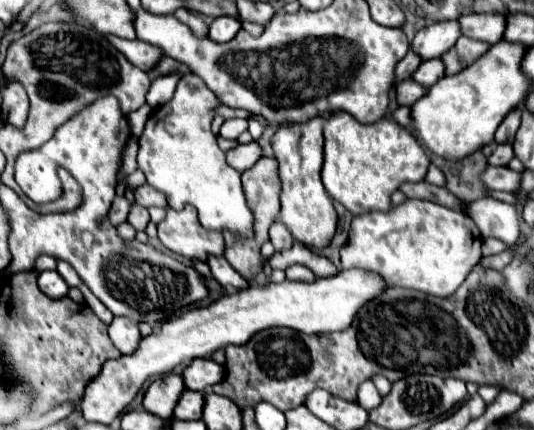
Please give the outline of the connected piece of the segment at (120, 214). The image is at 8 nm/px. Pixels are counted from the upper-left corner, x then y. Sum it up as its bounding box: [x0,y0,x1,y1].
[108,197,132,227]

